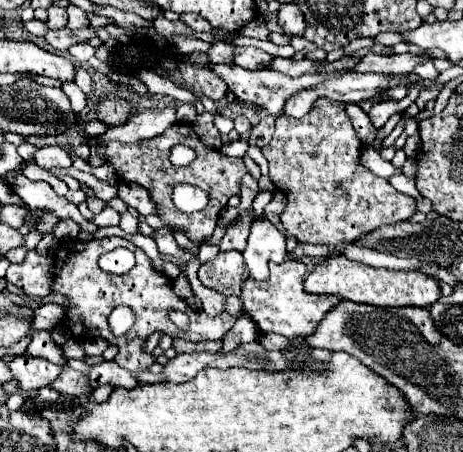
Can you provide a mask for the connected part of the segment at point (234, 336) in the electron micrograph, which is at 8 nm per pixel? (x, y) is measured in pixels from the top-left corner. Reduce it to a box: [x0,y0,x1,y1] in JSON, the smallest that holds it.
[219,314,259,352]

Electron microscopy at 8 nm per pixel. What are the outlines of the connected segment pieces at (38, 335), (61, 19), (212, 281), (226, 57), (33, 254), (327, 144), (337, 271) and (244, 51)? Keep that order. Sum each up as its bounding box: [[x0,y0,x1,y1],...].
[[27,330,67,366],[47,6,67,28],[199,250,249,294],[207,42,233,64],[7,250,53,296],[261,98,417,244],[305,256,441,308],[235,46,273,70]]

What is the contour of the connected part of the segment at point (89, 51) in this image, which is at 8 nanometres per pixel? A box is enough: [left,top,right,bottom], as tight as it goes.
[69,43,96,62]

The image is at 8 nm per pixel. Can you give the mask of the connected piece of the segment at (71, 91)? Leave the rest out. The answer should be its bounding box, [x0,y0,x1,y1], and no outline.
[61,82,87,114]

